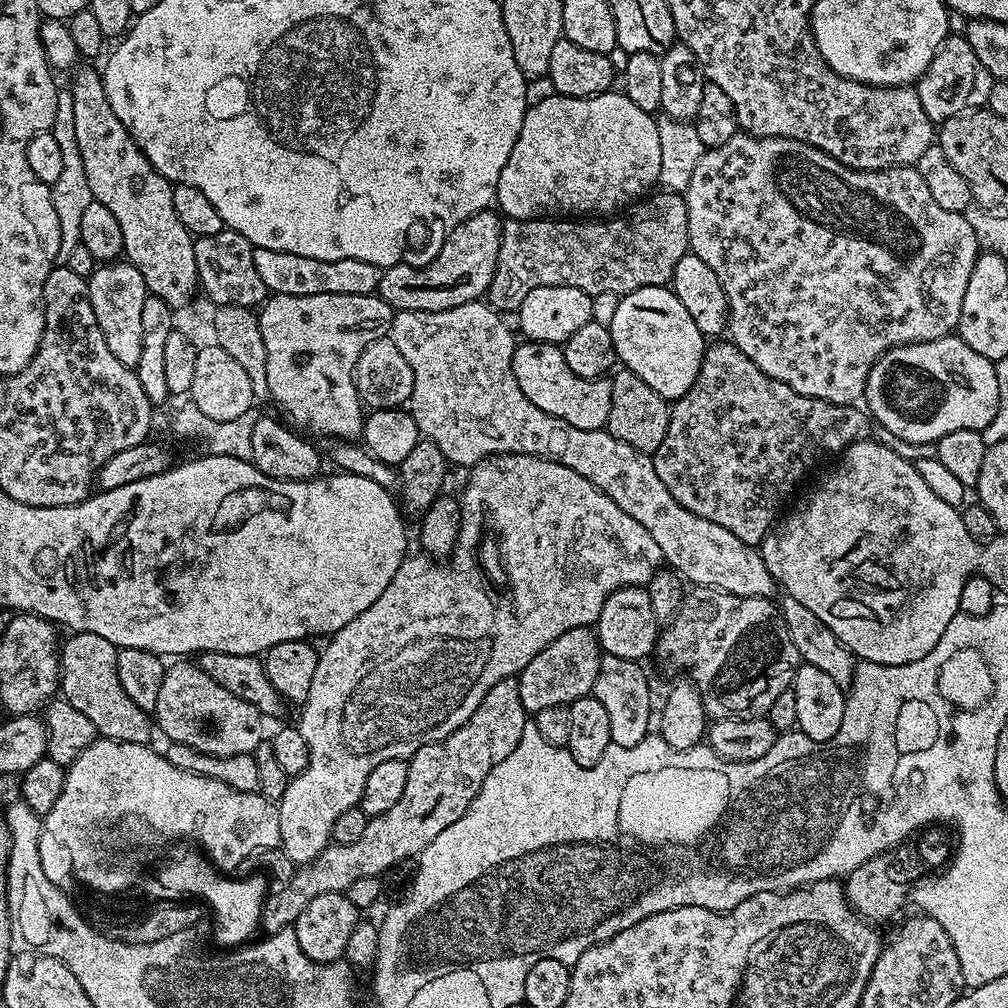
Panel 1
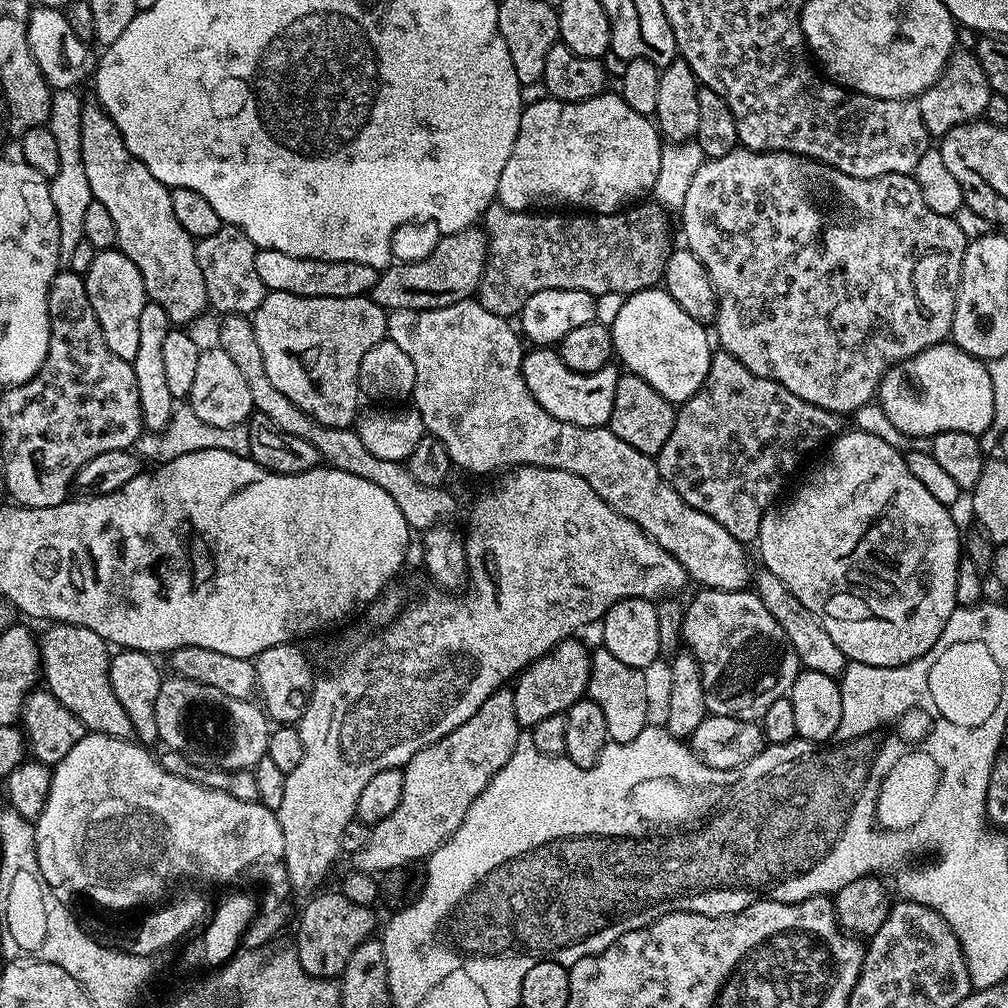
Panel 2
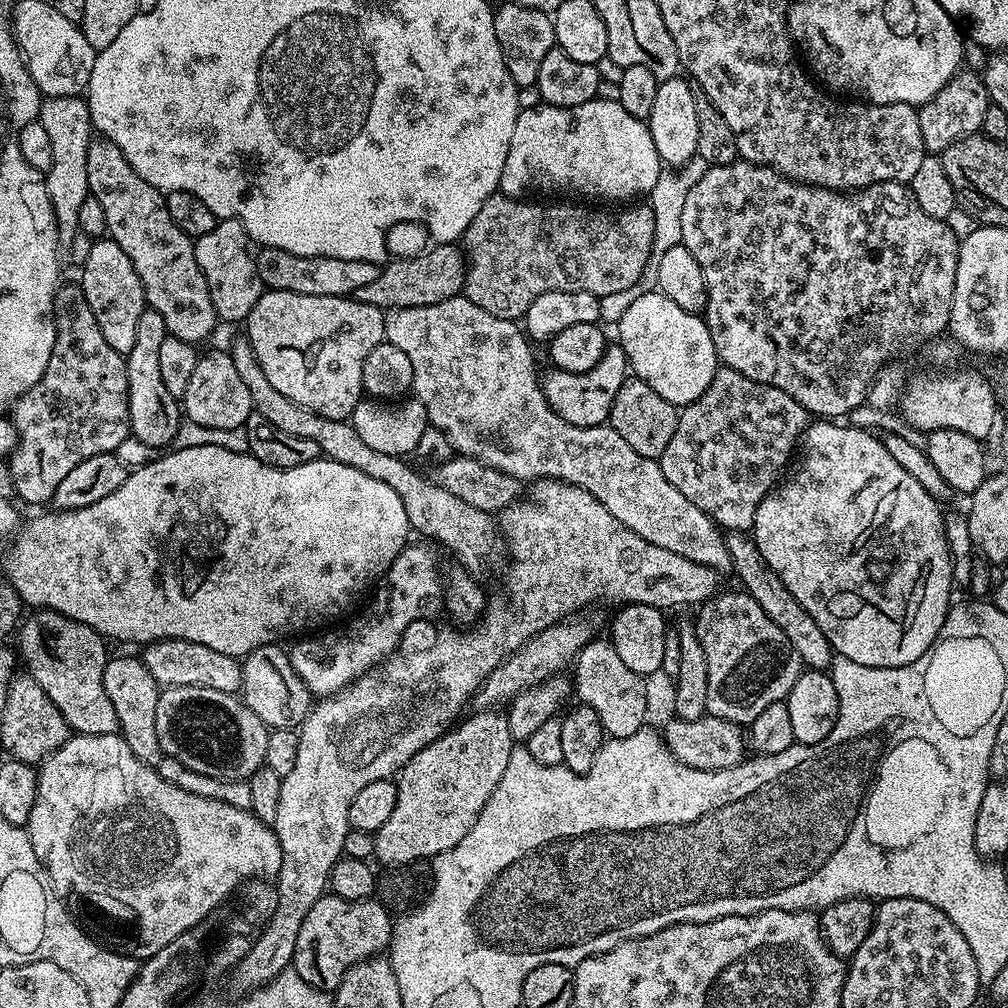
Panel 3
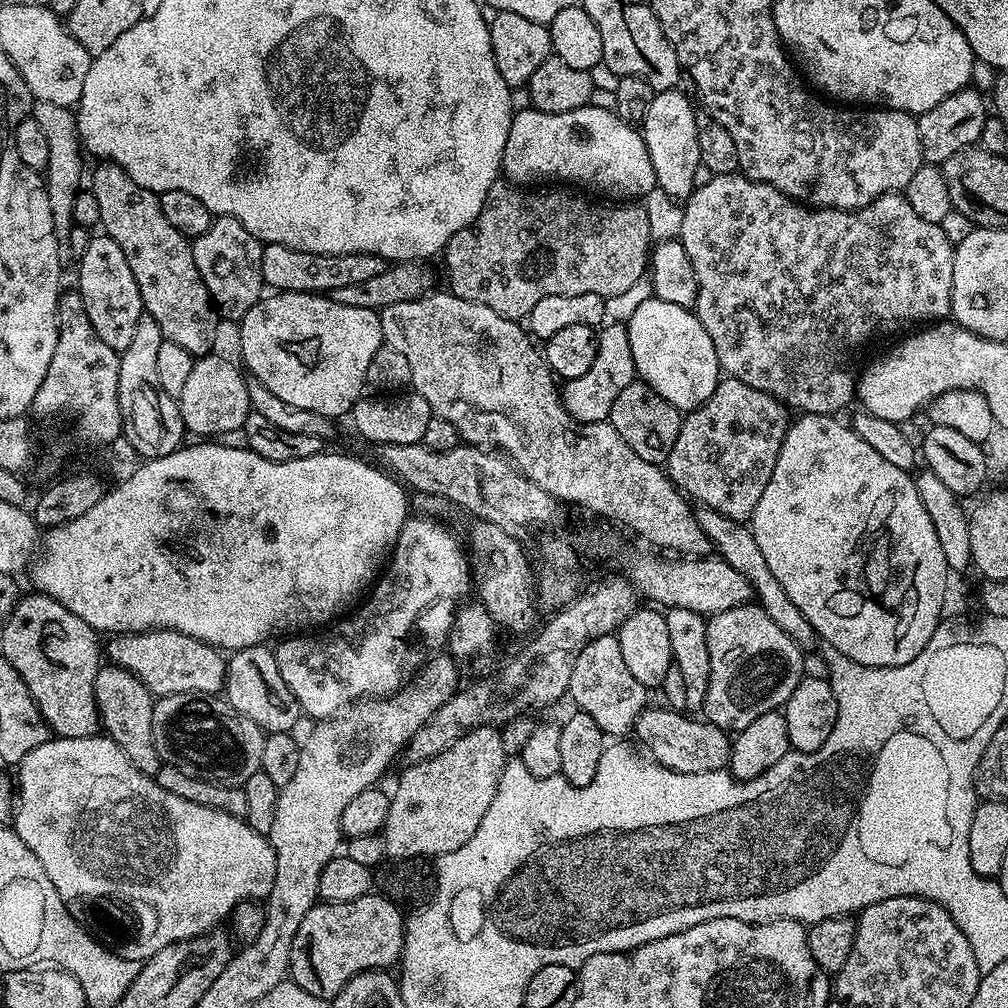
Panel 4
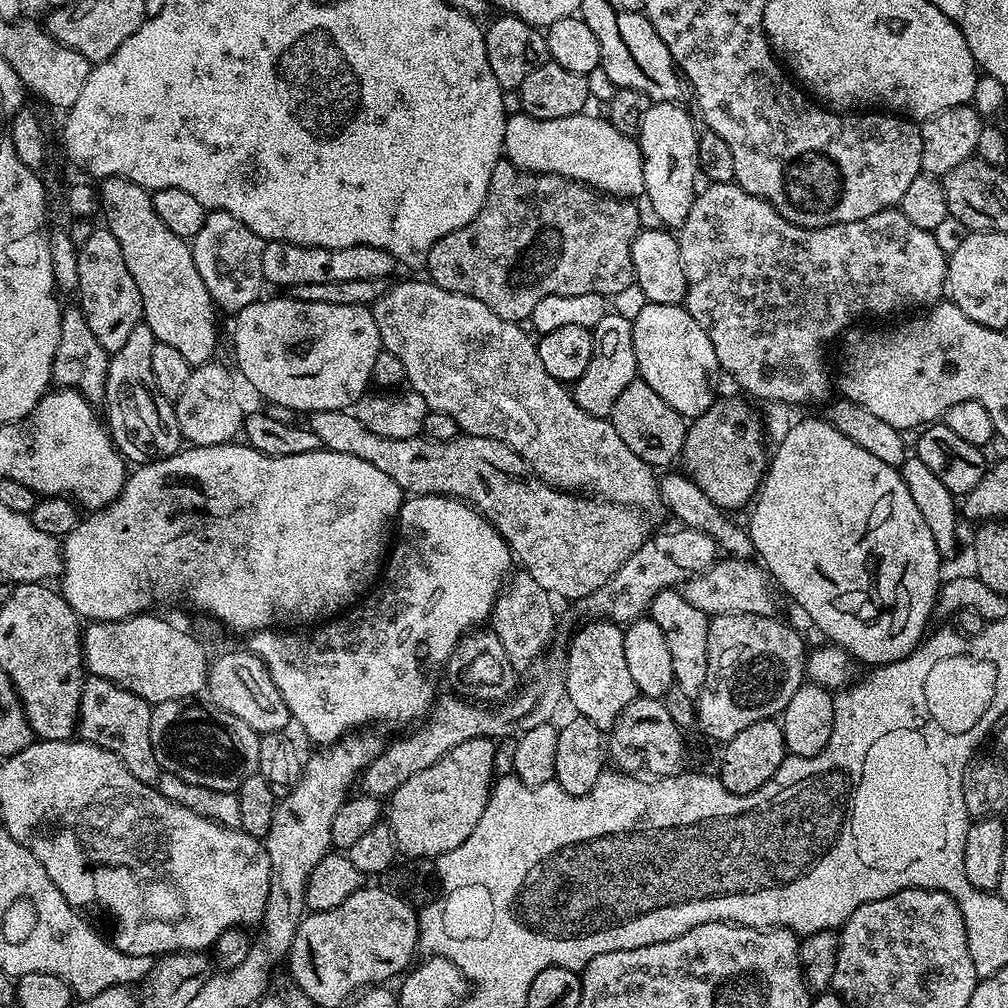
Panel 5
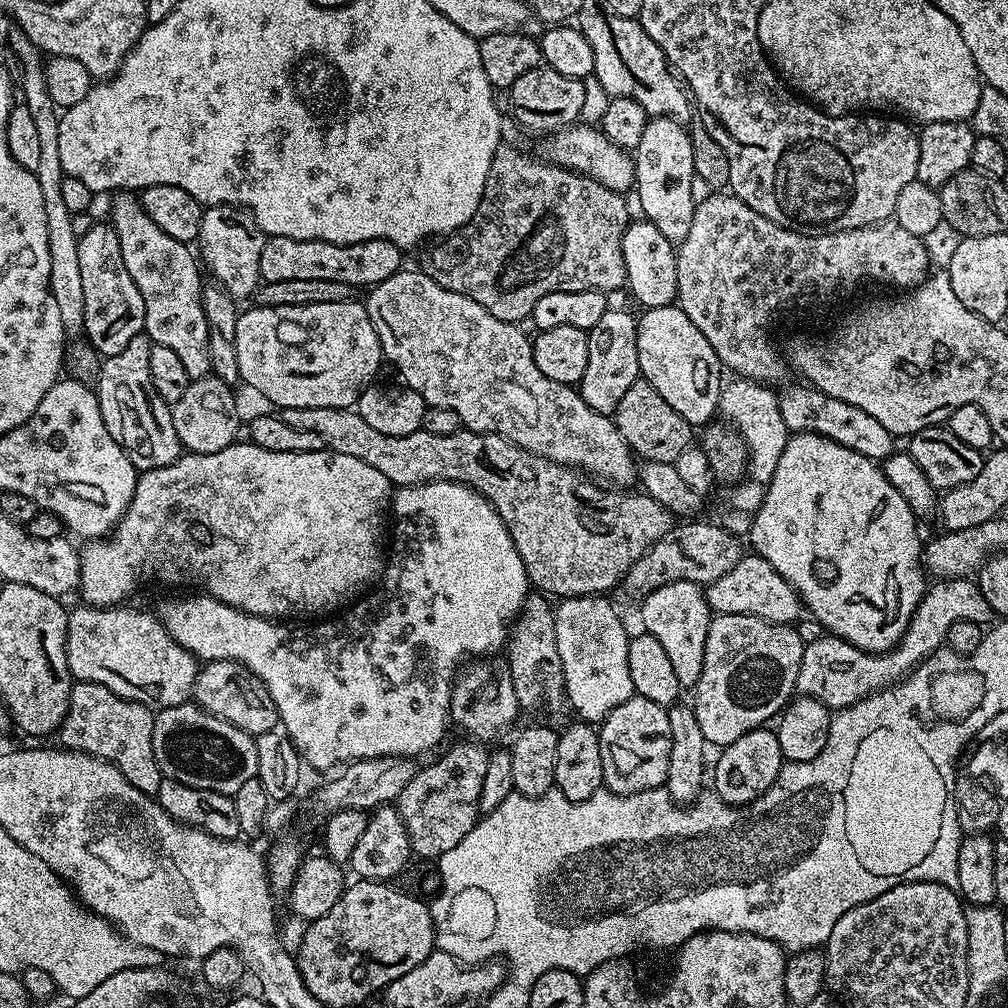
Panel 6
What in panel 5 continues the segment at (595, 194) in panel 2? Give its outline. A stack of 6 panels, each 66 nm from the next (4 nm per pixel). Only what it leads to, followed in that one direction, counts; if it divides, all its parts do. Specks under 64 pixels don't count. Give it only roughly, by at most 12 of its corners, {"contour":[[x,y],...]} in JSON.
{"contour":[[509,115],[523,172],[644,196],[640,145],[603,115]]}

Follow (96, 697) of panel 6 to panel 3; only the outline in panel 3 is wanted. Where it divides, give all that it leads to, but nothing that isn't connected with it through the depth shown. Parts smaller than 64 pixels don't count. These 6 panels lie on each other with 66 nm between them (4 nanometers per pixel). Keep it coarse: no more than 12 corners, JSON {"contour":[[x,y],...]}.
{"contour":[[113,655],[104,667],[119,735],[139,760],[158,742],[160,683],[143,659]]}

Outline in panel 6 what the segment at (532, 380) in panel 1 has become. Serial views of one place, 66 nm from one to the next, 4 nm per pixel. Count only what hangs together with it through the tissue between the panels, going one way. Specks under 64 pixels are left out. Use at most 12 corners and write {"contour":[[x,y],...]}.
{"contour":[[612,306],[588,332],[578,391],[612,416],[641,379],[635,315]]}

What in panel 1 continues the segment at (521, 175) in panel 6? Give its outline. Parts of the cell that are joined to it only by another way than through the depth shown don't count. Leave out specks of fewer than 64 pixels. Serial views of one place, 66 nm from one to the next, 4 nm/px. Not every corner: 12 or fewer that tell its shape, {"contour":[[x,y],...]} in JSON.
{"contour":[[686,202],[613,220],[505,219],[486,300],[538,286],[621,297],[667,285]]}

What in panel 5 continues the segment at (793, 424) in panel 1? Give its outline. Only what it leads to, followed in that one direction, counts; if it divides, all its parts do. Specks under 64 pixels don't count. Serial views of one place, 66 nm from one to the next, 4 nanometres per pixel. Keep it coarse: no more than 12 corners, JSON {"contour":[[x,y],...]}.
{"contour":[[713,399],[687,425],[683,471],[725,510],[770,463],[761,413]]}

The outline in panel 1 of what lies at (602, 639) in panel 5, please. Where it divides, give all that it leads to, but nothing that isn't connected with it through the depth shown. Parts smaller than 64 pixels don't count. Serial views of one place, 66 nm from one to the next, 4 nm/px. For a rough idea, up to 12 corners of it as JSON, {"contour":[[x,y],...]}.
{"contour":[[601,655],[591,695],[613,744],[633,748],[654,724],[645,665]]}

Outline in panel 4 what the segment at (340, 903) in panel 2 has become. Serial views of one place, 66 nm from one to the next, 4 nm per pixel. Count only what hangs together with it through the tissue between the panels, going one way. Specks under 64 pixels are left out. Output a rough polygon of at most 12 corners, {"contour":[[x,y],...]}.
{"contour":[[379,894],[316,903],[290,979],[331,1001],[404,949],[401,905]]}

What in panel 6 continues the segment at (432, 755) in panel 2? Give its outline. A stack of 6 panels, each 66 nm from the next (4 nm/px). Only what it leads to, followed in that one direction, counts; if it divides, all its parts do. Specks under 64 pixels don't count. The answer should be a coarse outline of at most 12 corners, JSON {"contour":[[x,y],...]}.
{"contour":[[456,744],[394,801],[417,857],[476,825],[489,753]]}

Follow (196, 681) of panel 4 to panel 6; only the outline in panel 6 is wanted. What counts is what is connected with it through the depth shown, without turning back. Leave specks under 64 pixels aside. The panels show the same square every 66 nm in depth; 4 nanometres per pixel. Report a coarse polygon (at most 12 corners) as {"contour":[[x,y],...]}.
{"contour":[[79,606],[66,660],[159,710],[189,703],[198,661],[140,608]]}

